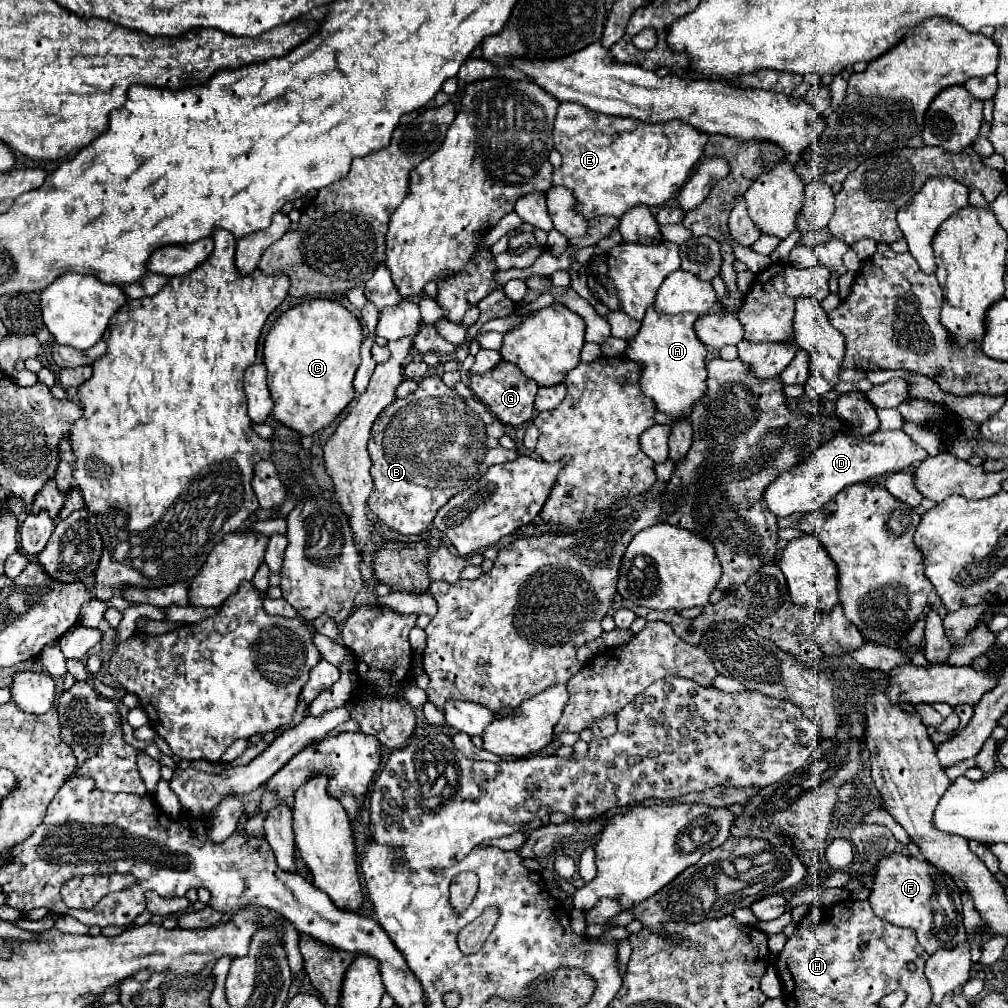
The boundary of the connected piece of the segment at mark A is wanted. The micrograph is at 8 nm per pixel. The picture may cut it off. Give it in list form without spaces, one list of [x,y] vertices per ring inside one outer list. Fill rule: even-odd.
[[[653,306],[647,308],[645,318],[641,320],[639,332],[627,342],[627,358],[641,362],[641,390],[645,396],[653,398],[657,404],[657,410],[671,414],[673,418],[679,416],[679,412],[691,414],[691,404],[699,396],[703,396],[705,378],[705,356],[707,350],[701,344],[701,340],[695,336],[693,324],[697,316],[695,314],[661,314]]]

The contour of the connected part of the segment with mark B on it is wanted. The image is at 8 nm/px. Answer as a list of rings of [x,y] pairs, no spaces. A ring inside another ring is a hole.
[[[439,376],[423,378],[415,392],[405,398],[395,398],[373,424],[369,440],[369,454],[373,460],[373,492],[367,502],[371,512],[401,534],[417,534],[429,528],[437,510],[455,494],[469,488],[471,482],[479,480],[493,464],[513,462],[517,458],[515,450],[507,450],[499,444],[501,436],[503,424],[487,412],[483,402],[475,398],[461,398],[453,388],[445,386]]]

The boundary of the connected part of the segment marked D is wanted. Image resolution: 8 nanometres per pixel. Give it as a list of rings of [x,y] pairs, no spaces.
[[[877,430],[869,436],[835,436],[835,440],[831,440],[831,444],[823,444],[823,448],[819,448],[815,456],[811,456],[811,460],[803,464],[803,468],[781,472],[765,488],[763,500],[777,518],[801,512],[817,512],[843,488],[857,482],[879,482],[883,474],[907,470],[909,466],[925,458],[927,452],[917,446],[903,430]]]

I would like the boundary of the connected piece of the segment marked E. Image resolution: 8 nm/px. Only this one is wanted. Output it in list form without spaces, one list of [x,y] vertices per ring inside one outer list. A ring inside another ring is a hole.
[[[567,102],[559,104],[553,138],[555,138],[555,150],[559,150],[559,154],[563,156],[561,168],[553,172],[553,184],[561,184],[573,190],[577,198],[577,212],[581,212],[587,220],[595,216],[619,218],[623,216],[623,212],[627,212],[627,208],[635,204],[647,204],[647,206],[665,204],[687,182],[691,170],[703,156],[703,146],[707,142],[707,134],[679,120],[671,120],[667,124],[643,124],[639,120],[587,112],[587,108]]]

